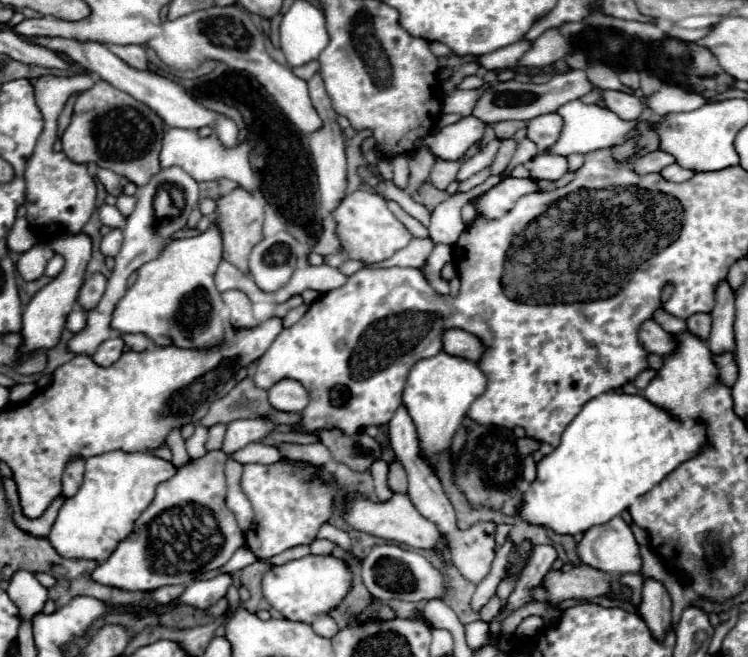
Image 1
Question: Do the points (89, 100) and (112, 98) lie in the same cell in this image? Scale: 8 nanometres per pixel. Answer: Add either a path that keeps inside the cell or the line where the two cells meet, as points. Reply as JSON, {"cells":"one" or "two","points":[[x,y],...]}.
{"cells":"one","points":[[103,106]]}

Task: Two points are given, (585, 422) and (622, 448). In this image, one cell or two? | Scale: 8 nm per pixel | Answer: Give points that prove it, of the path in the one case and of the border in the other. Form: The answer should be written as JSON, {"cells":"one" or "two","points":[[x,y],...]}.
{"cells":"one","points":[[599,415],[614,427]]}

